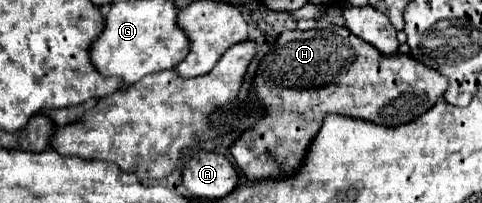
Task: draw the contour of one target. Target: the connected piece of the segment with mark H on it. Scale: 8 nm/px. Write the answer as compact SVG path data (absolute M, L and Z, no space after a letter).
M326 25L322 29L310 31L282 31L262 57L252 79L250 97L244 103L246 109L260 109L262 117L232 143L230 153L236 159L240 171L252 181L266 177L286 177L300 167L308 143L314 139L322 119L328 113L340 113L378 125L396 127L402 125L404 119L412 121L430 109L444 95L446 85L446 79L438 75L438 71L430 71L428 67L422 67L422 63L414 63L410 55L382 55L380 51L374 51L374 47L366 47L366 43L362 43L356 35L350 35L346 27Z

